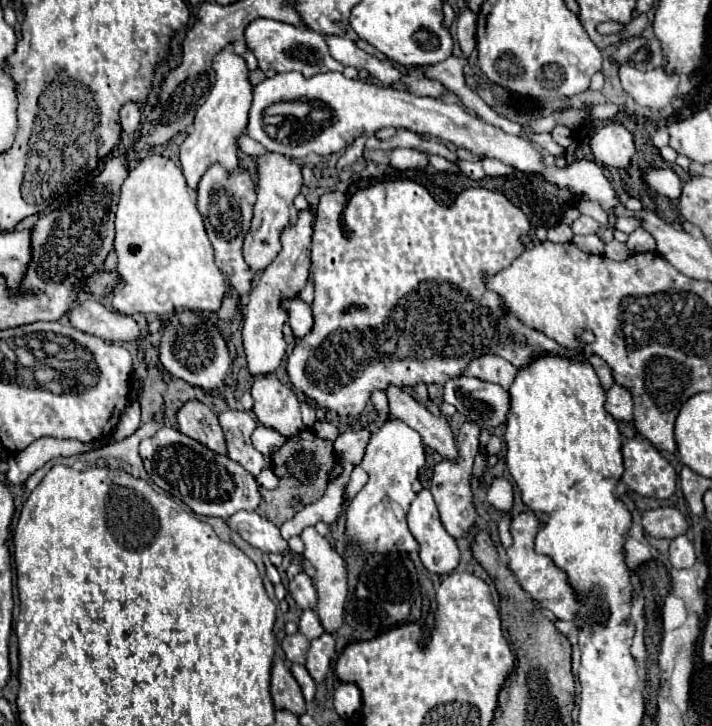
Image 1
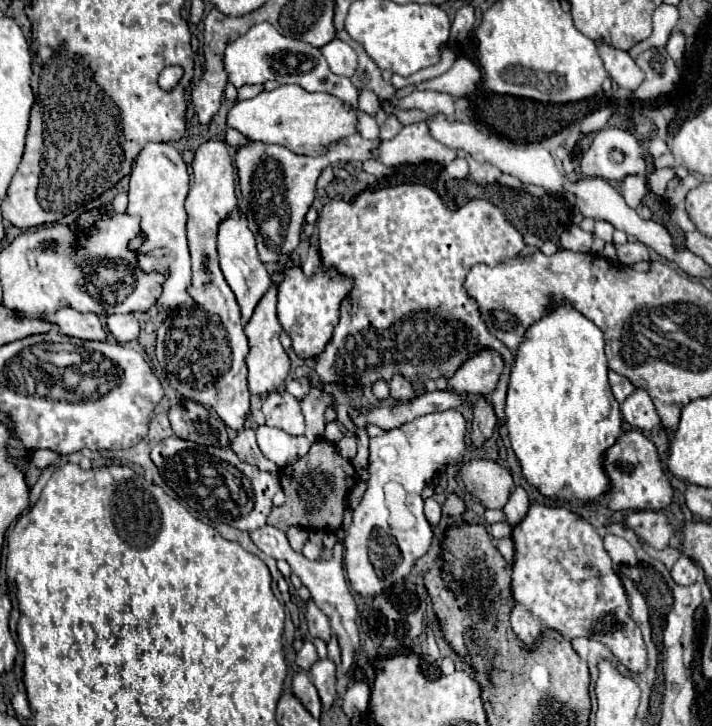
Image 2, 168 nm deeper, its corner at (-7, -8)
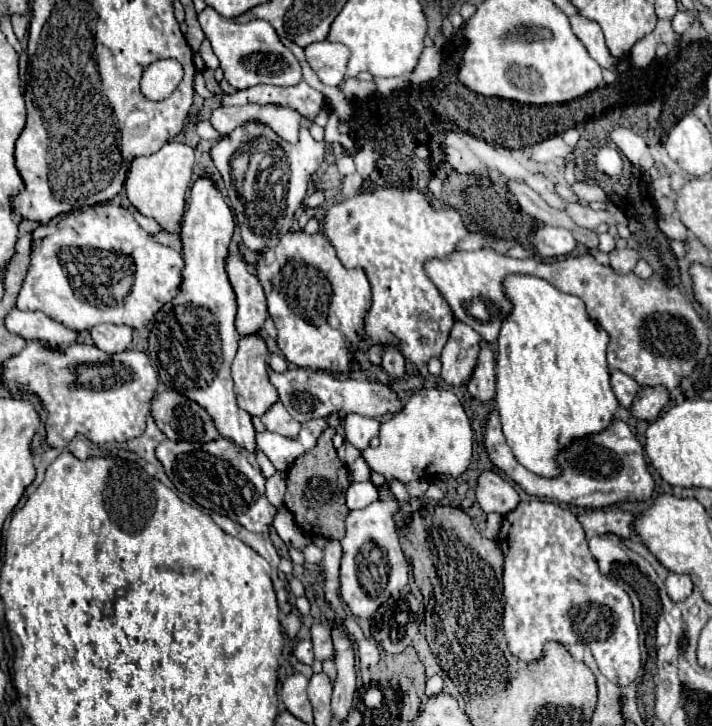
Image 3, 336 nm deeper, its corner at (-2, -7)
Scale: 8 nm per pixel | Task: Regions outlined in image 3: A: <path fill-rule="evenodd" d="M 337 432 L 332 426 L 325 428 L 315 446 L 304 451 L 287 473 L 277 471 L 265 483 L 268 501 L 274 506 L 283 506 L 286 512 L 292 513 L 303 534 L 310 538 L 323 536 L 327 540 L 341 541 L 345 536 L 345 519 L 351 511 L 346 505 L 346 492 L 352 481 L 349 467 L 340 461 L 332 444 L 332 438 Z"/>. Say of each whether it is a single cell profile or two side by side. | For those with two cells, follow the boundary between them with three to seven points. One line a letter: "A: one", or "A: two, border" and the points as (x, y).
A: two, border (287, 473), (285, 489), (283, 505)

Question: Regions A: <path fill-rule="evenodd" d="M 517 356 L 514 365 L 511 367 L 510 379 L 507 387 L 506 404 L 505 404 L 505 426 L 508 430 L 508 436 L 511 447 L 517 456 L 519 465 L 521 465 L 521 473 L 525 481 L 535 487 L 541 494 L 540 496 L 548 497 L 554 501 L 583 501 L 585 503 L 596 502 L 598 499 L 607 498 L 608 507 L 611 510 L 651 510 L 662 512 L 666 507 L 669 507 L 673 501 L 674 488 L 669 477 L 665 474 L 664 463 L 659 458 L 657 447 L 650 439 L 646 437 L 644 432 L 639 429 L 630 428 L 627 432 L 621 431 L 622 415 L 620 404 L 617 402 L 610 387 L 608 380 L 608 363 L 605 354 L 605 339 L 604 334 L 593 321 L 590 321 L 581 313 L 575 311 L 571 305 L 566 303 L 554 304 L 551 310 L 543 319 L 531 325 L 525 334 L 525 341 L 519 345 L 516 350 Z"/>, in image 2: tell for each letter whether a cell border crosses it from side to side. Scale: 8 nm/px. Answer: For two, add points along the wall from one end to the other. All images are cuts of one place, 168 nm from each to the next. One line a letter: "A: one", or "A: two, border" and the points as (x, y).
A: two, border (623, 433), (605, 452), (603, 464), (609, 480), (607, 497)

